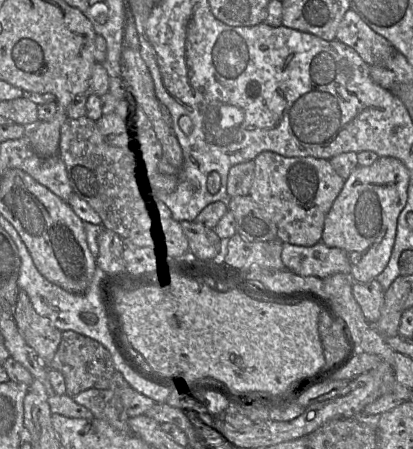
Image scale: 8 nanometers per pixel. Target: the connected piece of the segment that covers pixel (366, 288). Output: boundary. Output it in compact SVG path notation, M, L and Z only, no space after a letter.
M377 279L366 283L352 281L352 294L360 306L366 321L376 324L381 316L381 308L384 303L385 290Z

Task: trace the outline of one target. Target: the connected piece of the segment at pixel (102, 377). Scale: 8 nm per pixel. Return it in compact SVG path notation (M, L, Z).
M74 331L62 332L61 342L48 369L61 372L65 379L66 394L74 397L90 388L108 389L110 379L116 371L110 352L99 342Z

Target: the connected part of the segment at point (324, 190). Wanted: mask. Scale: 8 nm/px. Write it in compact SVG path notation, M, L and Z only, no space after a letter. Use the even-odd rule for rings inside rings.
M263 151L253 160L254 176L249 195L264 216L277 226L277 237L283 243L313 246L321 241L324 221L344 181L327 159L284 157Z

